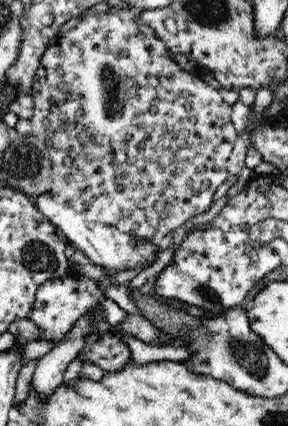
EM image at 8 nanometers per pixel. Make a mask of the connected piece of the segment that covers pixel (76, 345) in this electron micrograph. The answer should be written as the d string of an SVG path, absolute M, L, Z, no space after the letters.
M84 314L77 319L75 326L48 353L37 360L31 385L36 388L38 396L49 396L62 383L64 371L72 359L76 358L84 341L92 333L94 318L92 314Z

